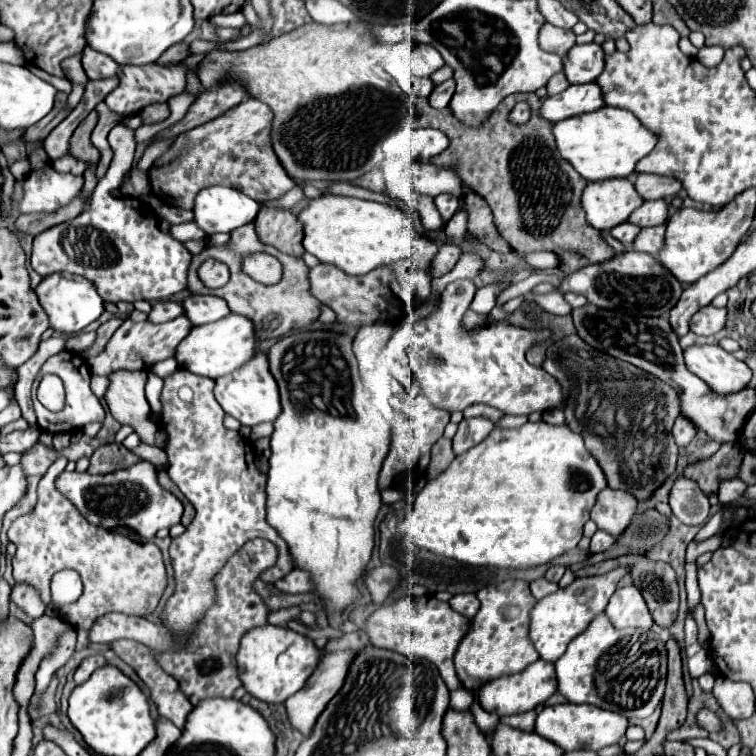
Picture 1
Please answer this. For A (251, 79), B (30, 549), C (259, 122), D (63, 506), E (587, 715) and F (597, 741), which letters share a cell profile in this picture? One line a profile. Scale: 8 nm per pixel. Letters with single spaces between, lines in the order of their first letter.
A
B D
C
E F

